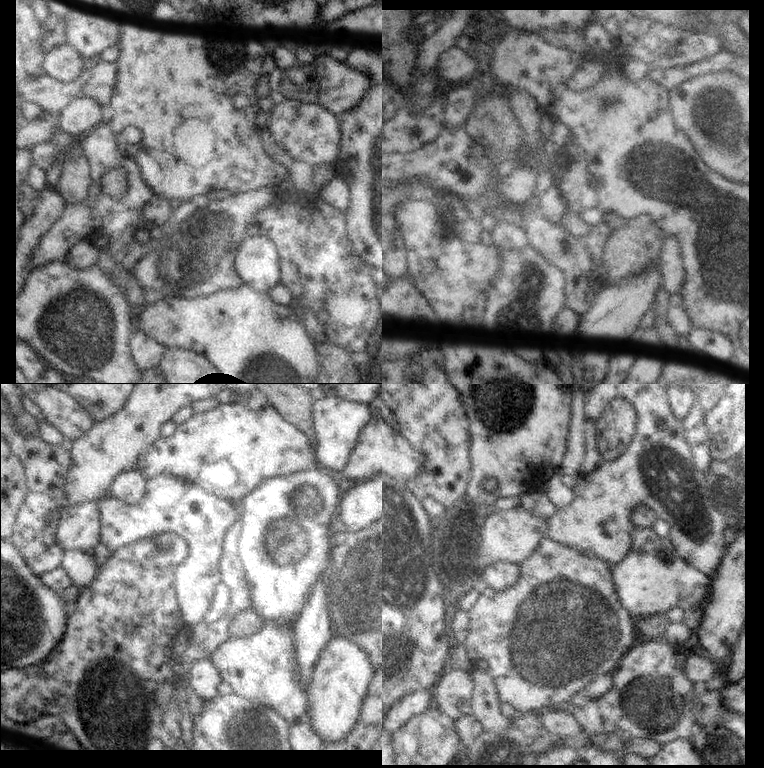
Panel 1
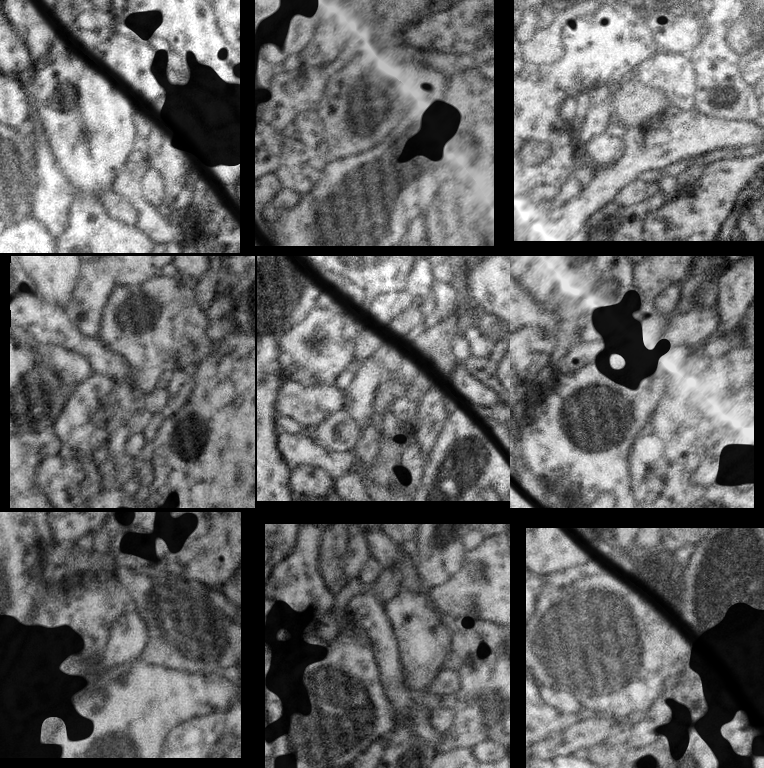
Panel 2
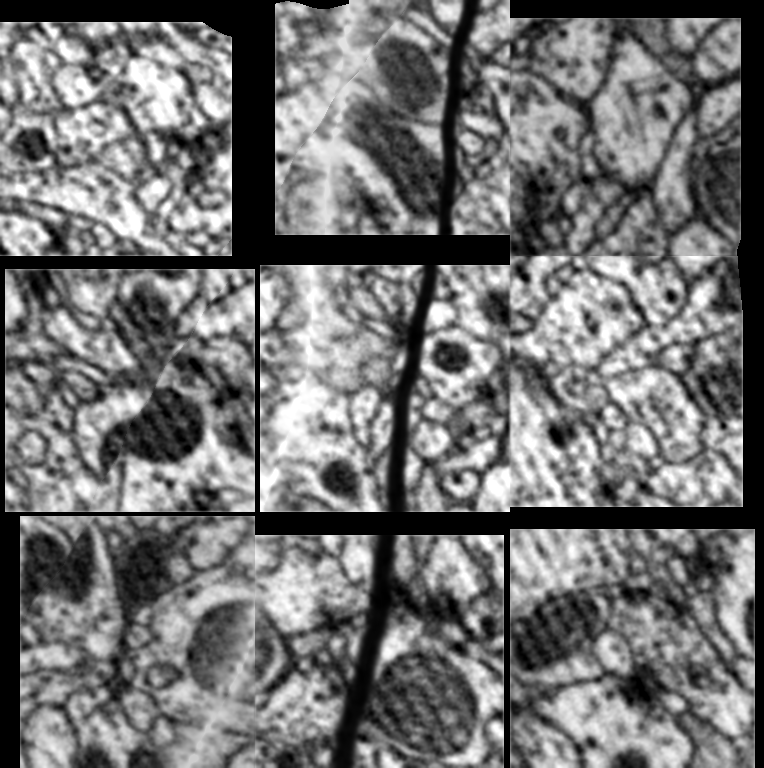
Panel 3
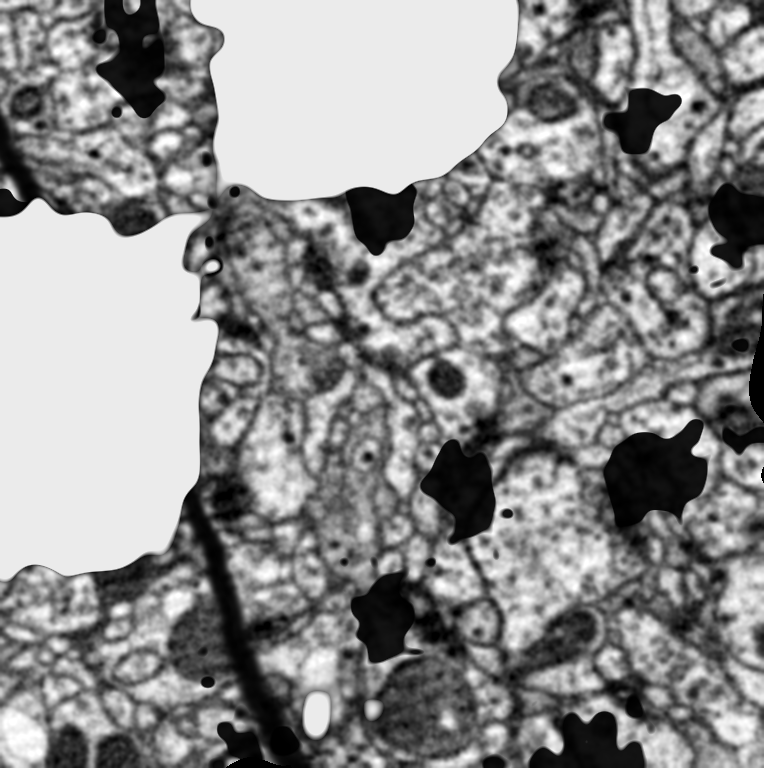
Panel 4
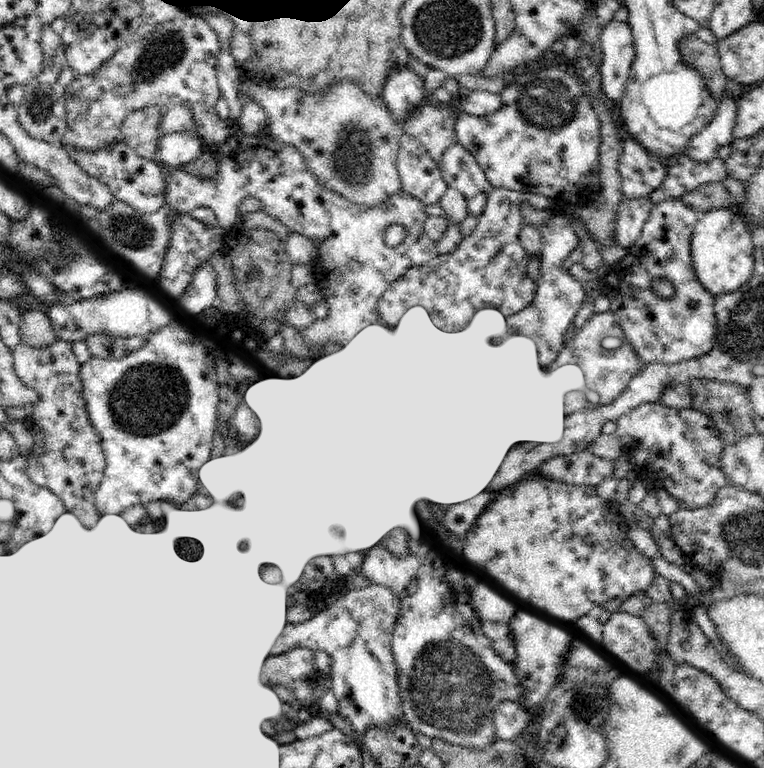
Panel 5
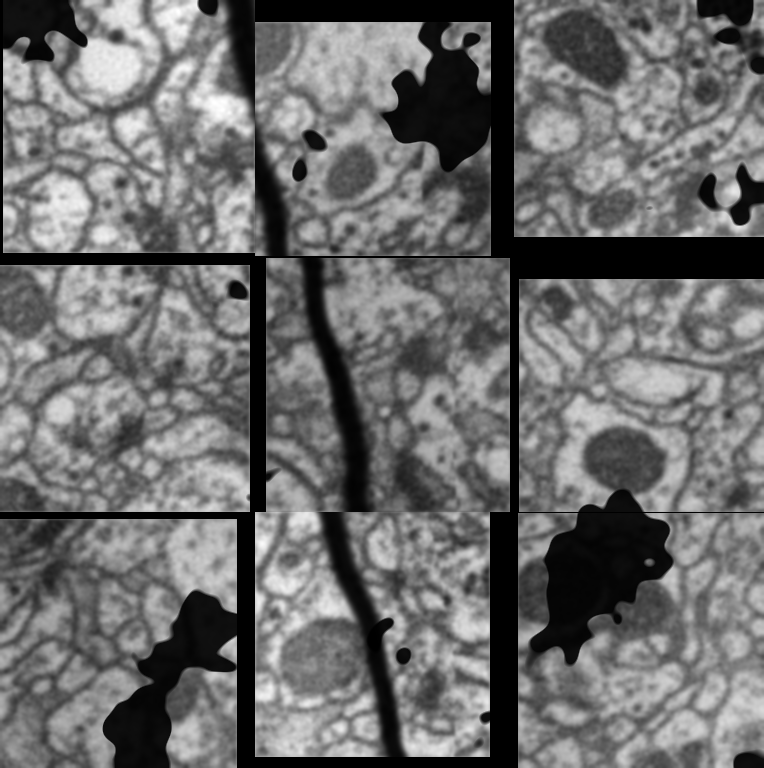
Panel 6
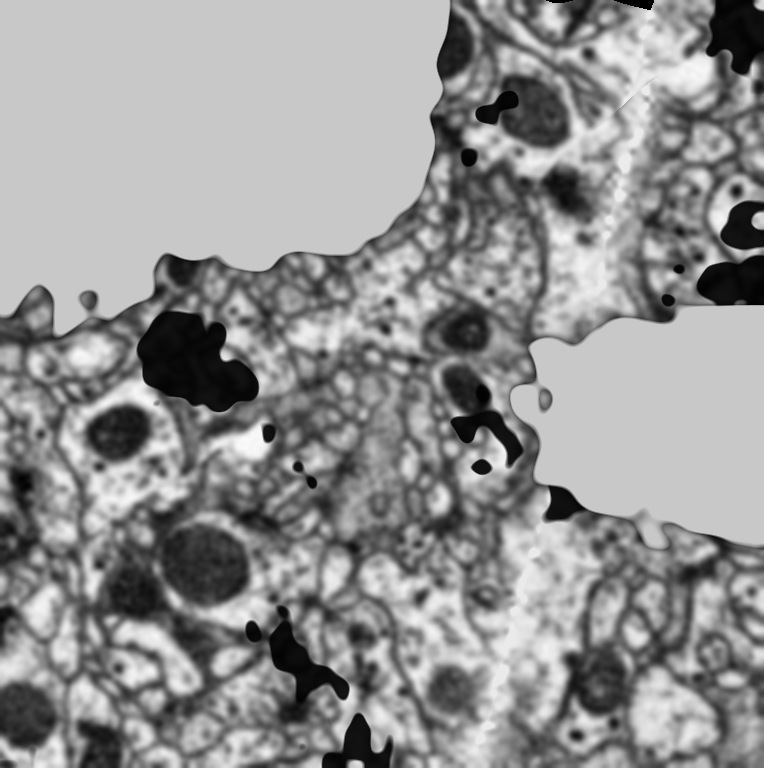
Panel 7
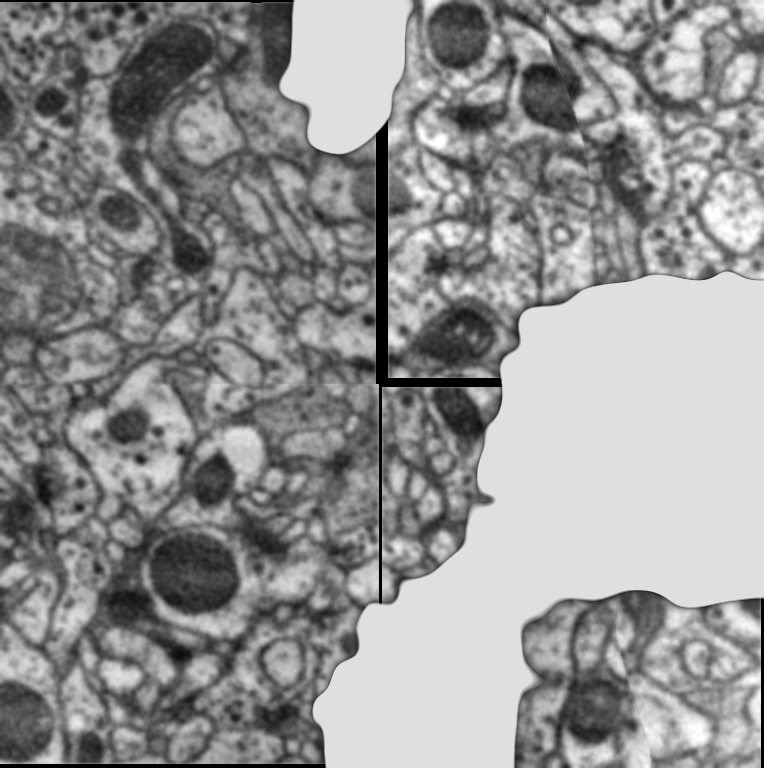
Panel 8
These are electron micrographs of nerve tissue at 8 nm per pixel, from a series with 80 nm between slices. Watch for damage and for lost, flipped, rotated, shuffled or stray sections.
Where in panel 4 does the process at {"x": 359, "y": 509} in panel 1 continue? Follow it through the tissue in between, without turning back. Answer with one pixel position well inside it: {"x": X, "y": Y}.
{"x": 755, "y": 106}

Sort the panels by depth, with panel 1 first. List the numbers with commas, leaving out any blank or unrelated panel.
1, 2, 3, 4, 5, 6, 7, 8

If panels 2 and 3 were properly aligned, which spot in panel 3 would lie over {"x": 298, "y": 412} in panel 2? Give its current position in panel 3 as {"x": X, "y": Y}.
{"x": 468, "y": 423}

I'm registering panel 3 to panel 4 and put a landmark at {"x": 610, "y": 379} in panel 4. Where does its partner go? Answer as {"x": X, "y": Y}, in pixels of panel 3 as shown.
{"x": 593, "y": 345}

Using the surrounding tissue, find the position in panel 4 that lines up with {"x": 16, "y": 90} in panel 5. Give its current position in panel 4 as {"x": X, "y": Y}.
{"x": 1, "y": 85}

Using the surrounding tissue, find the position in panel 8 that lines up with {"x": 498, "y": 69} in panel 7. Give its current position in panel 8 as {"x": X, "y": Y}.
{"x": 518, "y": 59}

